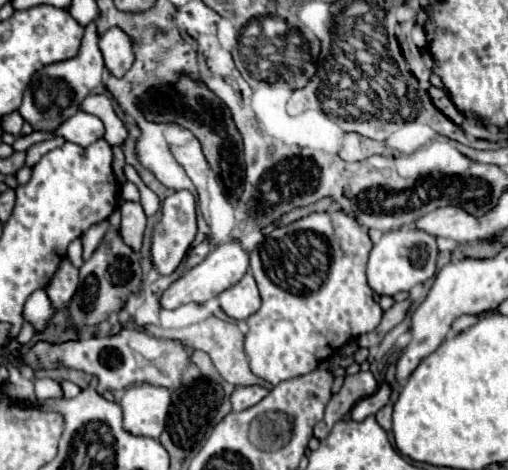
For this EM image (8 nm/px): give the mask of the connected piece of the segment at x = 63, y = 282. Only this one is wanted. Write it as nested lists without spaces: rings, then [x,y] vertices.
[[[64,259],[58,267],[58,275],[54,275],[54,279],[50,281],[50,287],[46,287],[46,293],[50,301],[58,309],[62,309],[64,305],[70,303],[76,287],[78,287],[78,269],[68,259]]]

